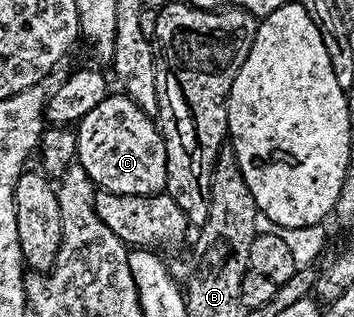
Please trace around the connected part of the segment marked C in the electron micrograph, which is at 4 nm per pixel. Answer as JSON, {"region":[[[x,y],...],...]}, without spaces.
{"region":[[[110,93],[75,128],[75,162],[101,191],[159,195],[166,188],[166,145],[153,116],[123,93]]]}

